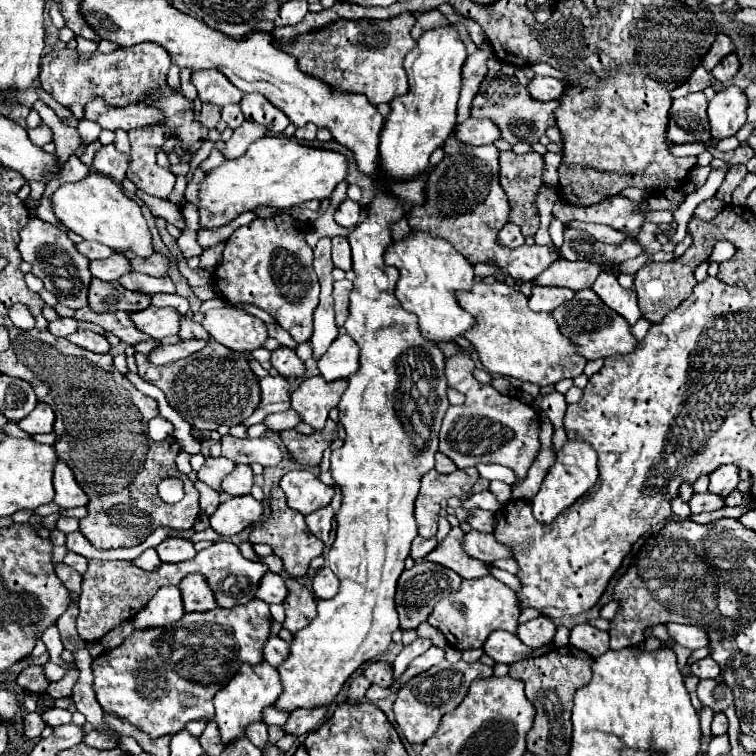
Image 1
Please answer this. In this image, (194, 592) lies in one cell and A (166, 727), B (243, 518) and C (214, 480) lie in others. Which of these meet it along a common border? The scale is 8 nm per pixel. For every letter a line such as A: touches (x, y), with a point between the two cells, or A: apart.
A: touches (200, 612)
B: apart
C: apart

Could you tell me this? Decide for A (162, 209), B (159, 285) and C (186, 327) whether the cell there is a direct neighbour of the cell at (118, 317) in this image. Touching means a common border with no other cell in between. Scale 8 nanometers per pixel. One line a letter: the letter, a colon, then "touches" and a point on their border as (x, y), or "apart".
A: apart
B: apart
C: apart

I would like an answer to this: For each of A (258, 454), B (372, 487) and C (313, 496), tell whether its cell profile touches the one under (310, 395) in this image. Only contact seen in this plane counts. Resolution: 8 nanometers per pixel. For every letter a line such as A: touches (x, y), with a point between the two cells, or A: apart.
A: apart
B: touches (343, 392)
C: apart

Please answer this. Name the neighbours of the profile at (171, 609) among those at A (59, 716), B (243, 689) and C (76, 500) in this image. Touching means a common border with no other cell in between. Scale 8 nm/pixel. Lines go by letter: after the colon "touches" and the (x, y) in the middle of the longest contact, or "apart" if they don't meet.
A: apart
B: apart
C: apart

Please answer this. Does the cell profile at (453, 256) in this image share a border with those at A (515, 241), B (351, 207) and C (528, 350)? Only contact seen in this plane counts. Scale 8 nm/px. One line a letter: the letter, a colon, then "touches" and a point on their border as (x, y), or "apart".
A: apart
B: apart
C: touches (464, 308)

